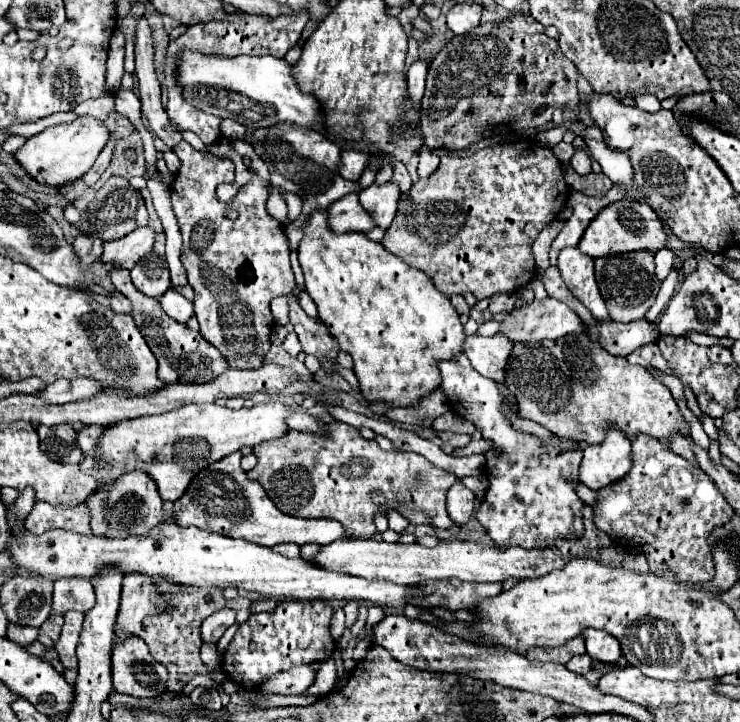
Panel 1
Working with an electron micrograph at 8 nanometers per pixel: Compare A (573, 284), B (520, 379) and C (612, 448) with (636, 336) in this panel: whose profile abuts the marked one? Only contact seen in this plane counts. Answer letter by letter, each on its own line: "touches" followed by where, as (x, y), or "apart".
A: touches (603, 320)
B: touches (611, 353)
C: apart

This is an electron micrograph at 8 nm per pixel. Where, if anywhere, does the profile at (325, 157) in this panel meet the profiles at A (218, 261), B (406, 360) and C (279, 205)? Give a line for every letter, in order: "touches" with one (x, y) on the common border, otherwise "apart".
A: touches (287, 238)
B: touches (305, 222)
C: touches (281, 187)

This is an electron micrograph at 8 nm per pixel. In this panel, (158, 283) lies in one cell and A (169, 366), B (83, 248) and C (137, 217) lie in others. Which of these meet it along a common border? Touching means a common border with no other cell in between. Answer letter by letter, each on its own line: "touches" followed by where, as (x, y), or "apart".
A: touches (139, 290)
B: apart
C: apart

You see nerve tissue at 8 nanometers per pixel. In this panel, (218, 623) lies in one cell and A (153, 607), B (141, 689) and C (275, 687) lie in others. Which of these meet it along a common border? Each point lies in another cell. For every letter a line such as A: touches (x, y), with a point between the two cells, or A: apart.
A: touches (214, 613)
B: apart
C: apart

